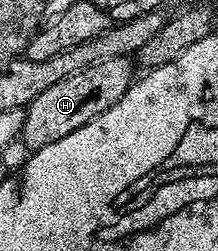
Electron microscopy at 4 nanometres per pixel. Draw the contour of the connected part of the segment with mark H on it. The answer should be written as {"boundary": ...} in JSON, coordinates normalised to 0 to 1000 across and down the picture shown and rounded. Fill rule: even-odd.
{"boundary":[[[528,227],[413,267],[376,267],[376,283],[339,283],[339,299],[303,299],[303,315],[211,347],[211,363],[193,363],[193,378],[174,378],[174,394],[142,402],[106,438],[110,486],[87,558],[110,562],[128,602],[161,602],[229,570],[266,570],[266,554],[303,554],[321,522],[358,522],[358,506],[413,490],[413,474],[523,426],[523,410],[578,378],[615,319],[606,275],[615,259],[592,231]]]}

